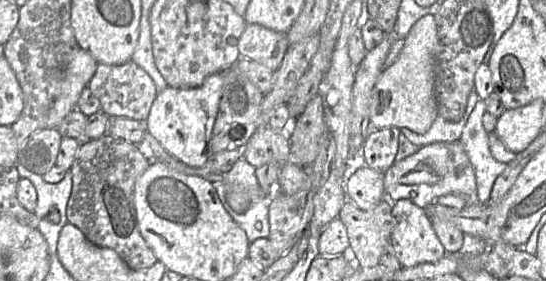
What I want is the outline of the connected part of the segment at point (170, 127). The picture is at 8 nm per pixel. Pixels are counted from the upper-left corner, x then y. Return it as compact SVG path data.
M225 71L205 79L201 86L190 89L166 87L159 92L145 121L145 130L166 150L183 164L202 167L210 158L210 140L224 88Z

